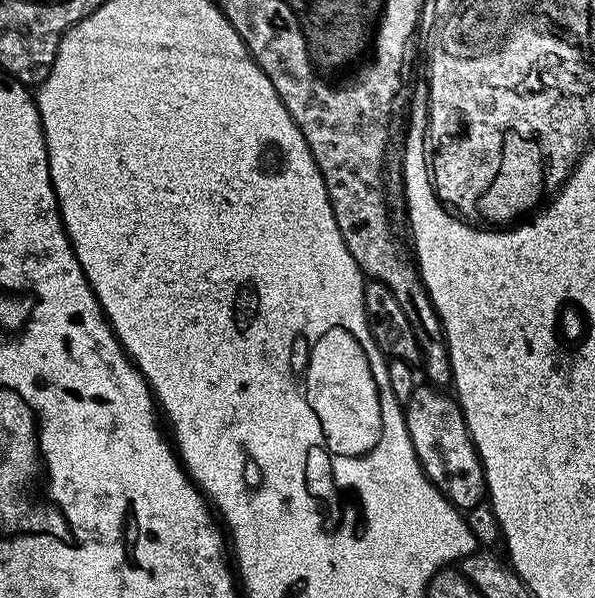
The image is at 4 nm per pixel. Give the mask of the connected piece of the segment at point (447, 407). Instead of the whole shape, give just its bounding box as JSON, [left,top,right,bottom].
[403,386,486,510]

